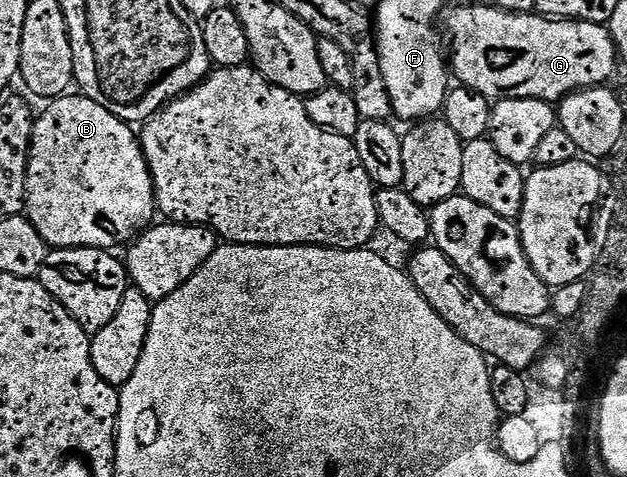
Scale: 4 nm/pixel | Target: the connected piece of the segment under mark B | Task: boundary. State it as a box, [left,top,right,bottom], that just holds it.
[27,95,157,249]

